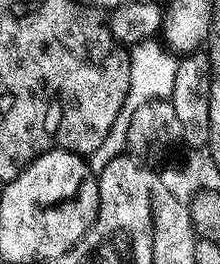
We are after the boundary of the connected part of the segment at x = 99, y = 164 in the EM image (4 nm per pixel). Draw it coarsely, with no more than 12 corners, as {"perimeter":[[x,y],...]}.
{"perimeter":[[158,38],[132,44],[131,85],[103,144],[99,173],[127,148],[139,105],[172,98],[178,58]]}

